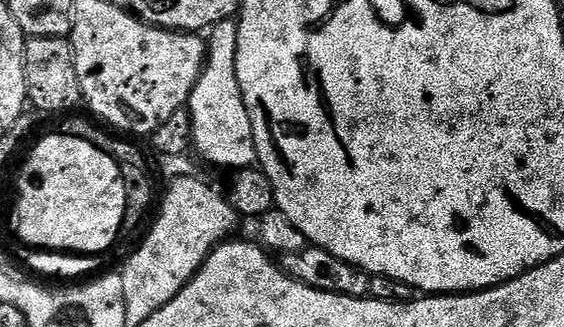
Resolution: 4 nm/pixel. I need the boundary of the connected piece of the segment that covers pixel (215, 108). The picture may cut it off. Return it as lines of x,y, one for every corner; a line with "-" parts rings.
229,21
226,23
217,23
215,27
211,28
210,36
207,40
208,45
208,58
204,64
204,72
200,74
200,80
198,85
194,89
191,99
188,101
187,109
192,114
193,123
193,139
194,151
201,155
208,163
213,163
216,167
232,167
231,169
239,169
241,167
250,167
257,162
256,157
256,142
254,141
254,129
250,125
250,113
246,109
244,104
244,98
242,97
242,89
238,85
238,77
236,76
236,50
238,49
238,26
235,22

